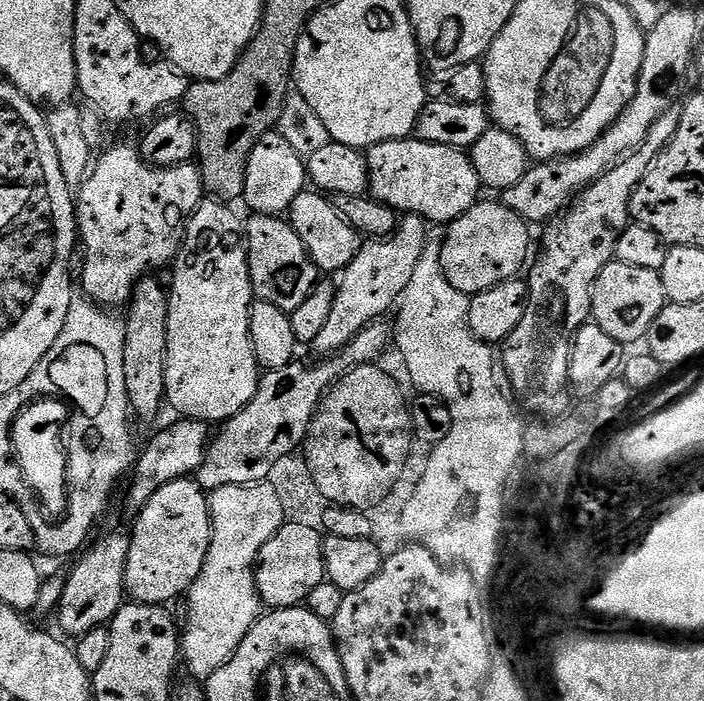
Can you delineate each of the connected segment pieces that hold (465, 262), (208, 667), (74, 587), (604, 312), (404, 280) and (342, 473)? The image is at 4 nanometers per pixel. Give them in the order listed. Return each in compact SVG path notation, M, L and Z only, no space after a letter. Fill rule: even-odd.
M487 198L481 199L473 208L466 210L466 214L447 225L445 232L448 233L442 236L440 261L450 286L471 298L477 292L485 292L502 282L517 279L521 275L520 267L528 256L528 231L530 228L526 221L504 203L496 201L495 204Z
M268 482L222 486L208 496L208 512L212 516L212 545L198 578L186 593L188 625L182 628L183 663L185 660L192 671L189 673L201 682L207 681L236 653L242 638L246 638L246 634L260 619L262 605L256 589L256 559L262 546L266 546L266 542L270 542L270 538L274 538L274 534L278 534L278 530L286 523L282 502Z
M120 532L114 533L113 536L102 537L96 545L93 543L79 557L81 560L73 566L72 573L66 576L62 598L58 605L61 628L59 631L65 637L79 638L90 630L105 627L126 603L124 571L128 561L128 541L129 537L125 533L123 536Z
M613 259L598 274L592 287L591 319L599 328L606 330L610 338L625 346L632 346L647 337L654 318L658 318L665 303L659 272L639 266L626 266L626 262Z
M412 222L409 228L397 227L390 236L368 238L363 241L358 254L349 262L335 281L336 297L330 318L318 333L318 338L310 345L311 351L320 358L335 356L357 336L368 324L375 324L384 315L391 313L400 303L406 286L410 286L410 277L414 275L414 266L422 258L424 245L430 236L429 225L424 222Z
M376 364L347 372L328 389L308 428L308 439L302 445L302 455L308 461L310 474L325 500L336 506L365 510L369 500L376 500L388 485L395 486L393 476L410 460L408 451L414 445L412 414L400 392L403 392L401 385L395 384L390 374L383 372Z

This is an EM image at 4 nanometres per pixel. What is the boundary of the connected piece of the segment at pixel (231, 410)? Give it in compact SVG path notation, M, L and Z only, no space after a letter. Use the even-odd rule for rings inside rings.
M216 198L205 199L196 208L196 211L188 217L186 221L186 231L184 234L184 243L180 245L180 251L174 261L172 272L172 284L168 294L168 357L166 358L166 378L164 379L164 394L167 407L172 407L176 414L190 420L203 420L213 422L220 420L226 422L234 414L238 414L254 398L254 394L260 385L262 369L256 362L256 355L252 349L252 339L248 331L250 330L250 310L254 303L254 293L252 291L250 270L248 269L249 248L245 241L246 224L242 219L239 220L231 212L227 203L221 202Z

